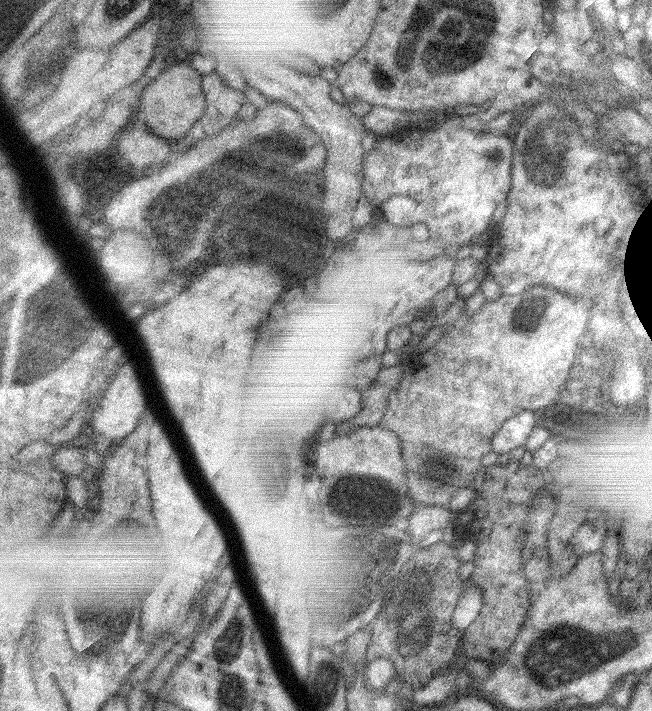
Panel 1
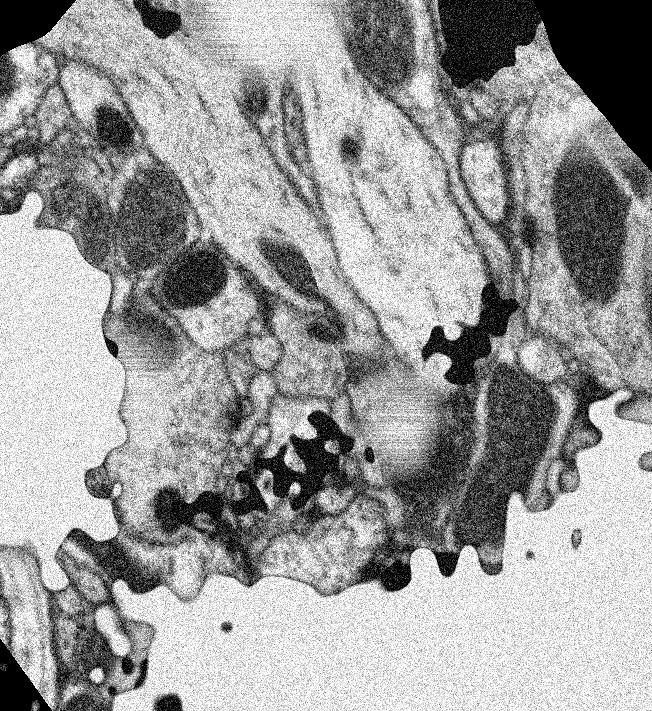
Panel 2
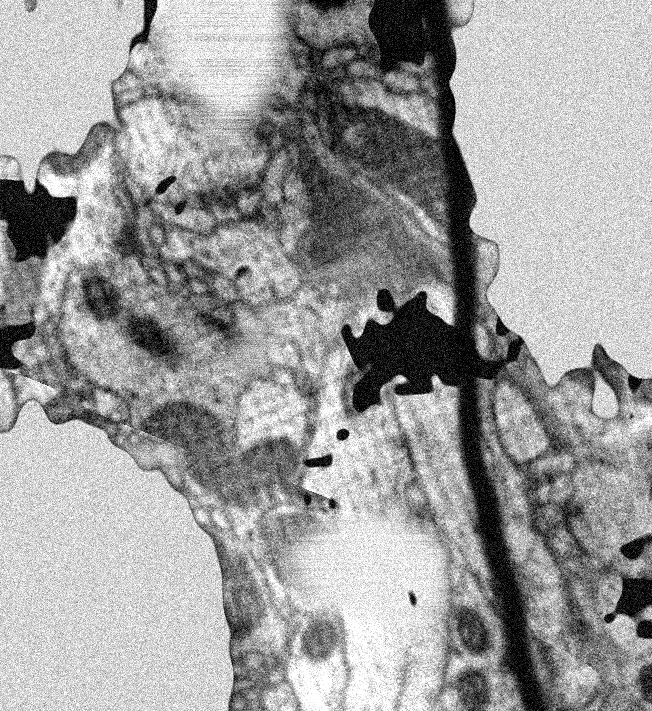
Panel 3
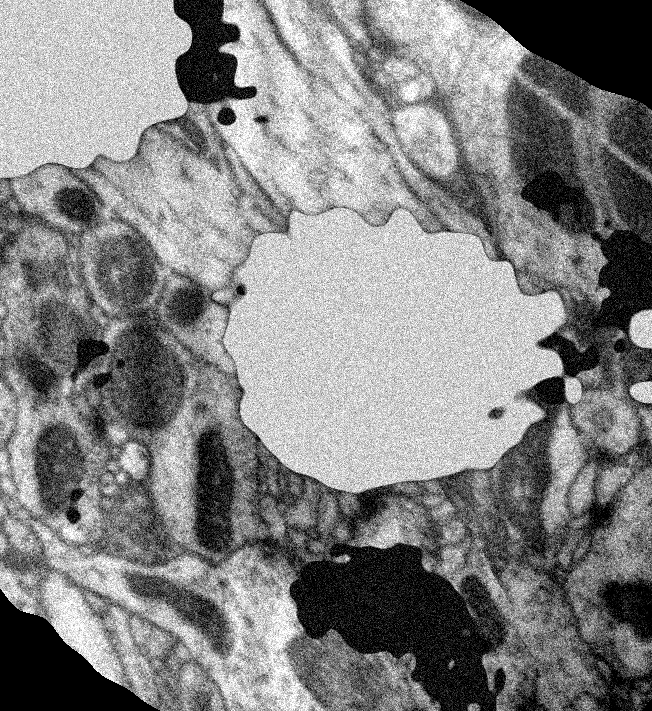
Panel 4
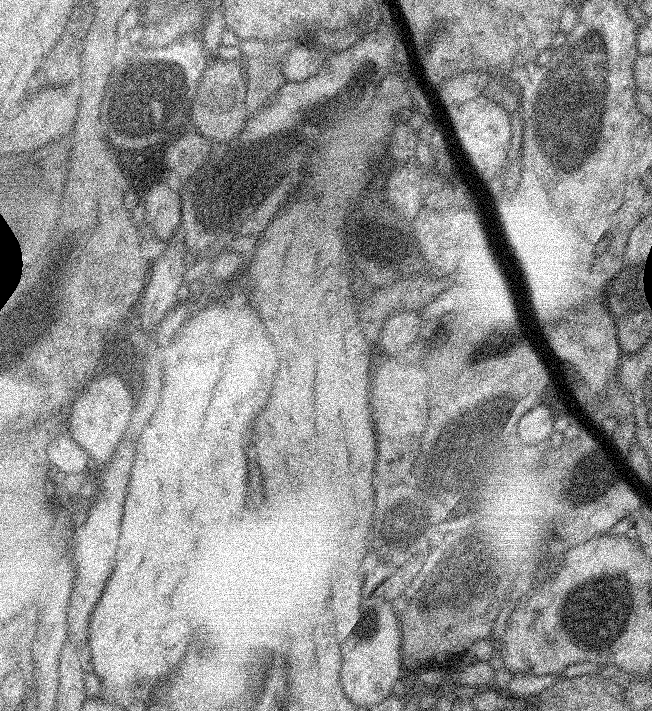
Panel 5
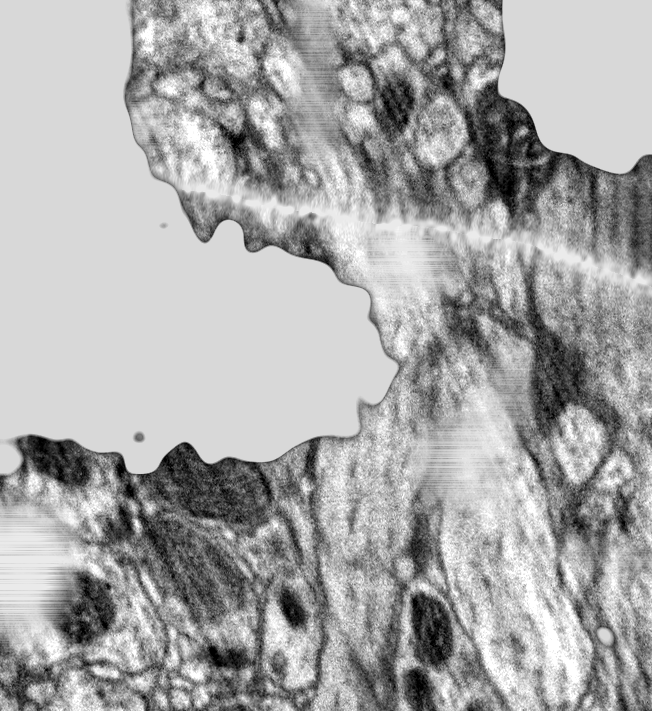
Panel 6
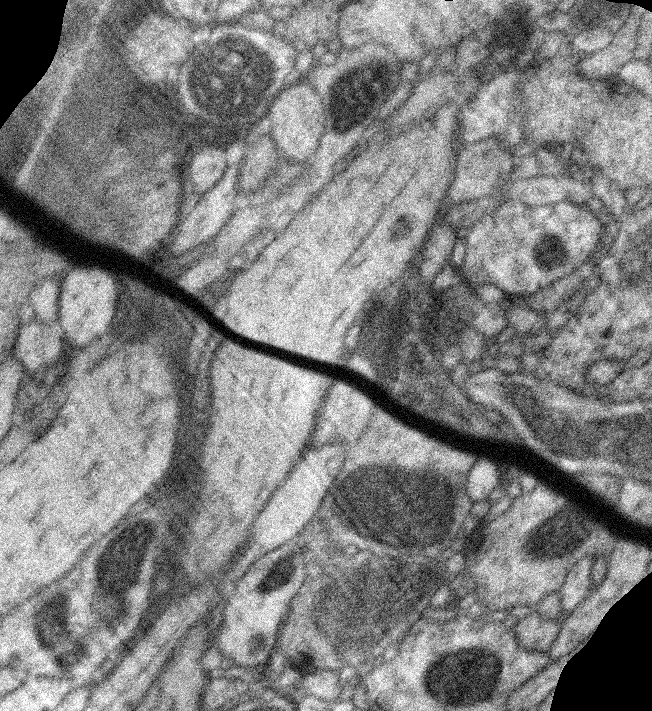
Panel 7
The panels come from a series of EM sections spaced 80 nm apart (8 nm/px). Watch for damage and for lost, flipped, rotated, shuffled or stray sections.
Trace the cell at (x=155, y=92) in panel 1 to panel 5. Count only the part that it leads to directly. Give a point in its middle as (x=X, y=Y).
(x=218, y=108)

